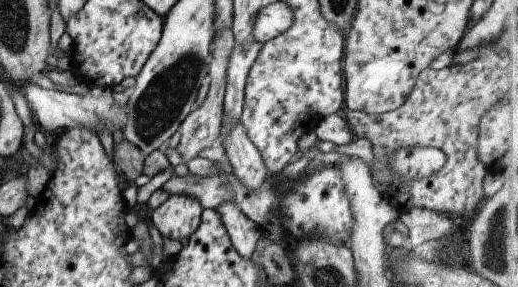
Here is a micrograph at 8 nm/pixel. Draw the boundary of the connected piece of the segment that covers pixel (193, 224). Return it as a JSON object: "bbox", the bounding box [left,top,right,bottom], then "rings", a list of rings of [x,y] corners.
{"bbox":[151,195,204,239],"rings":[[[171,195],[151,212],[153,225],[167,239],[183,239],[199,227],[204,207],[193,195]]]}

